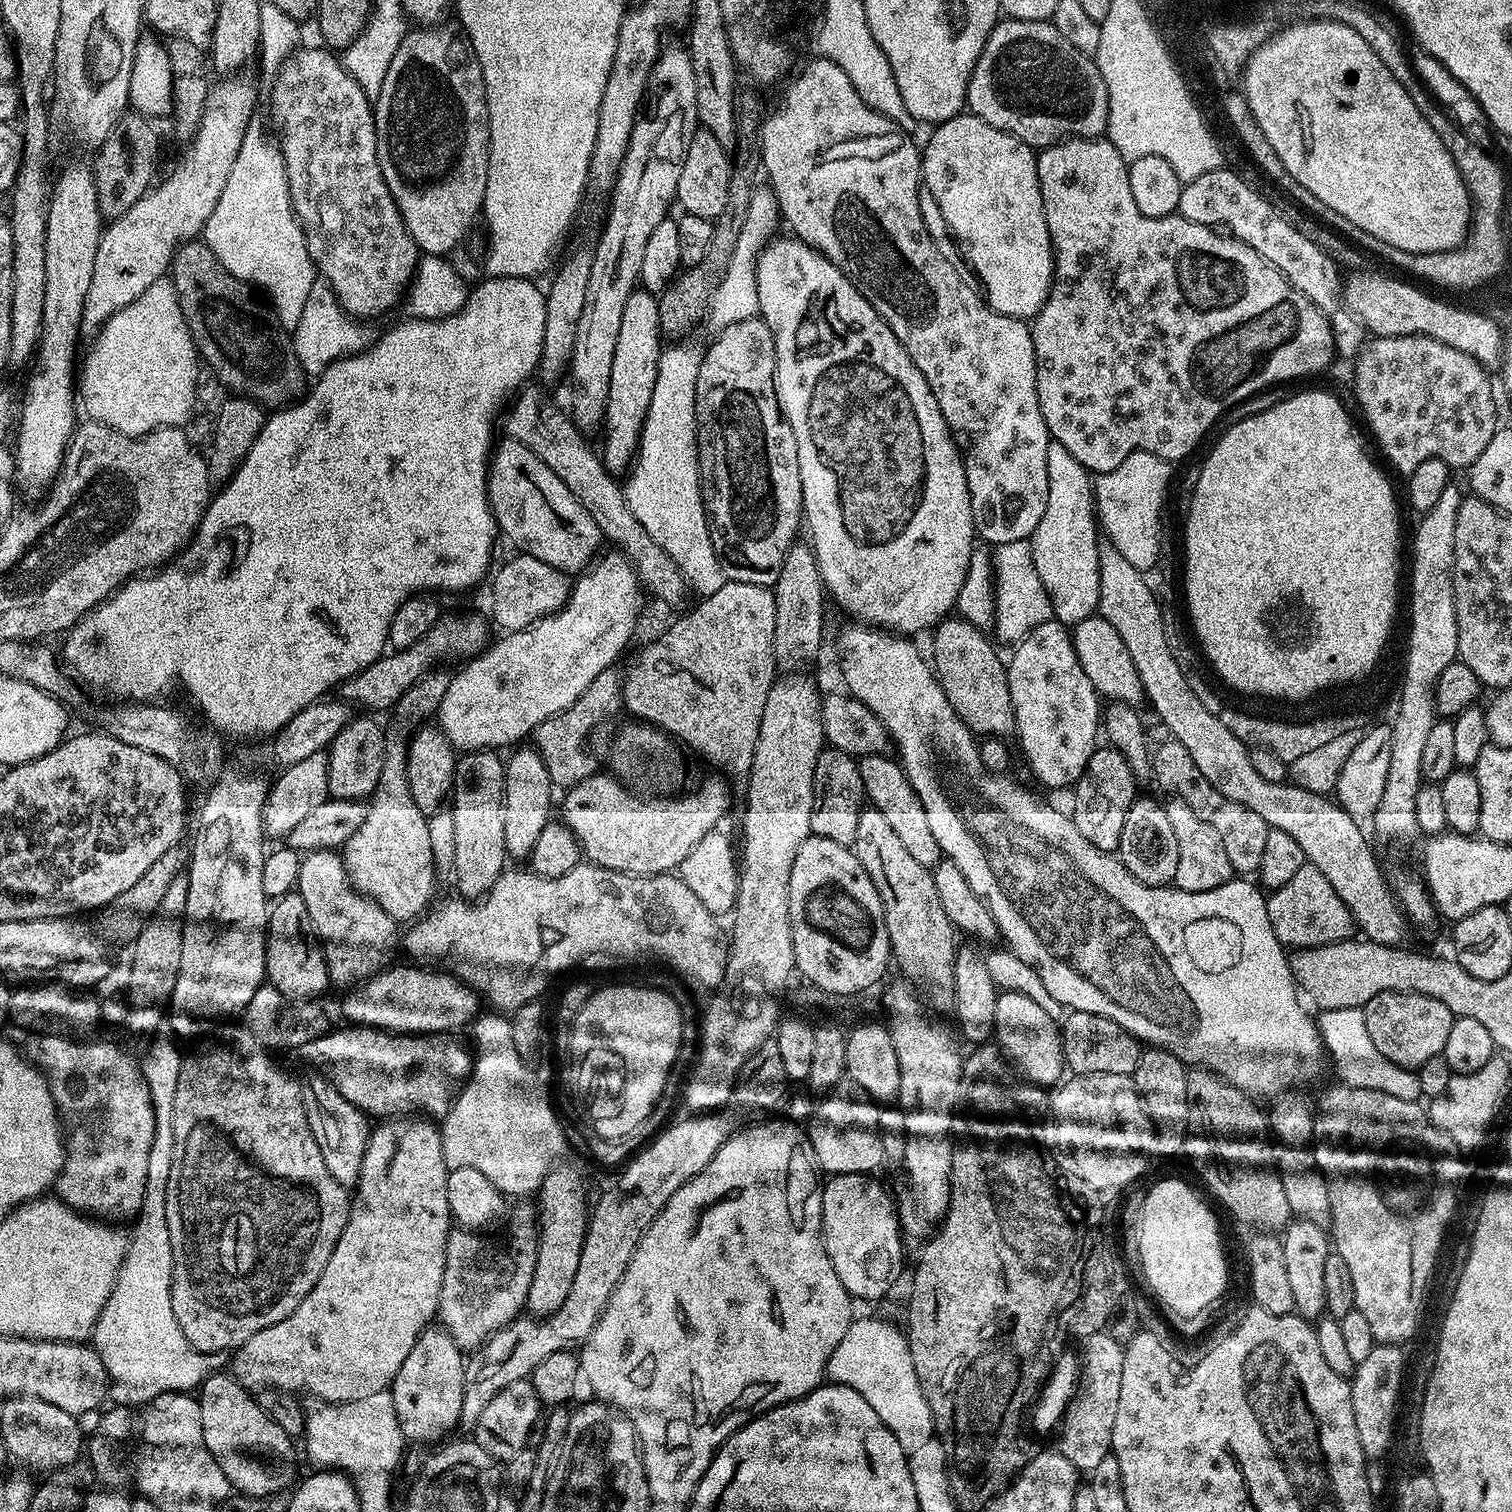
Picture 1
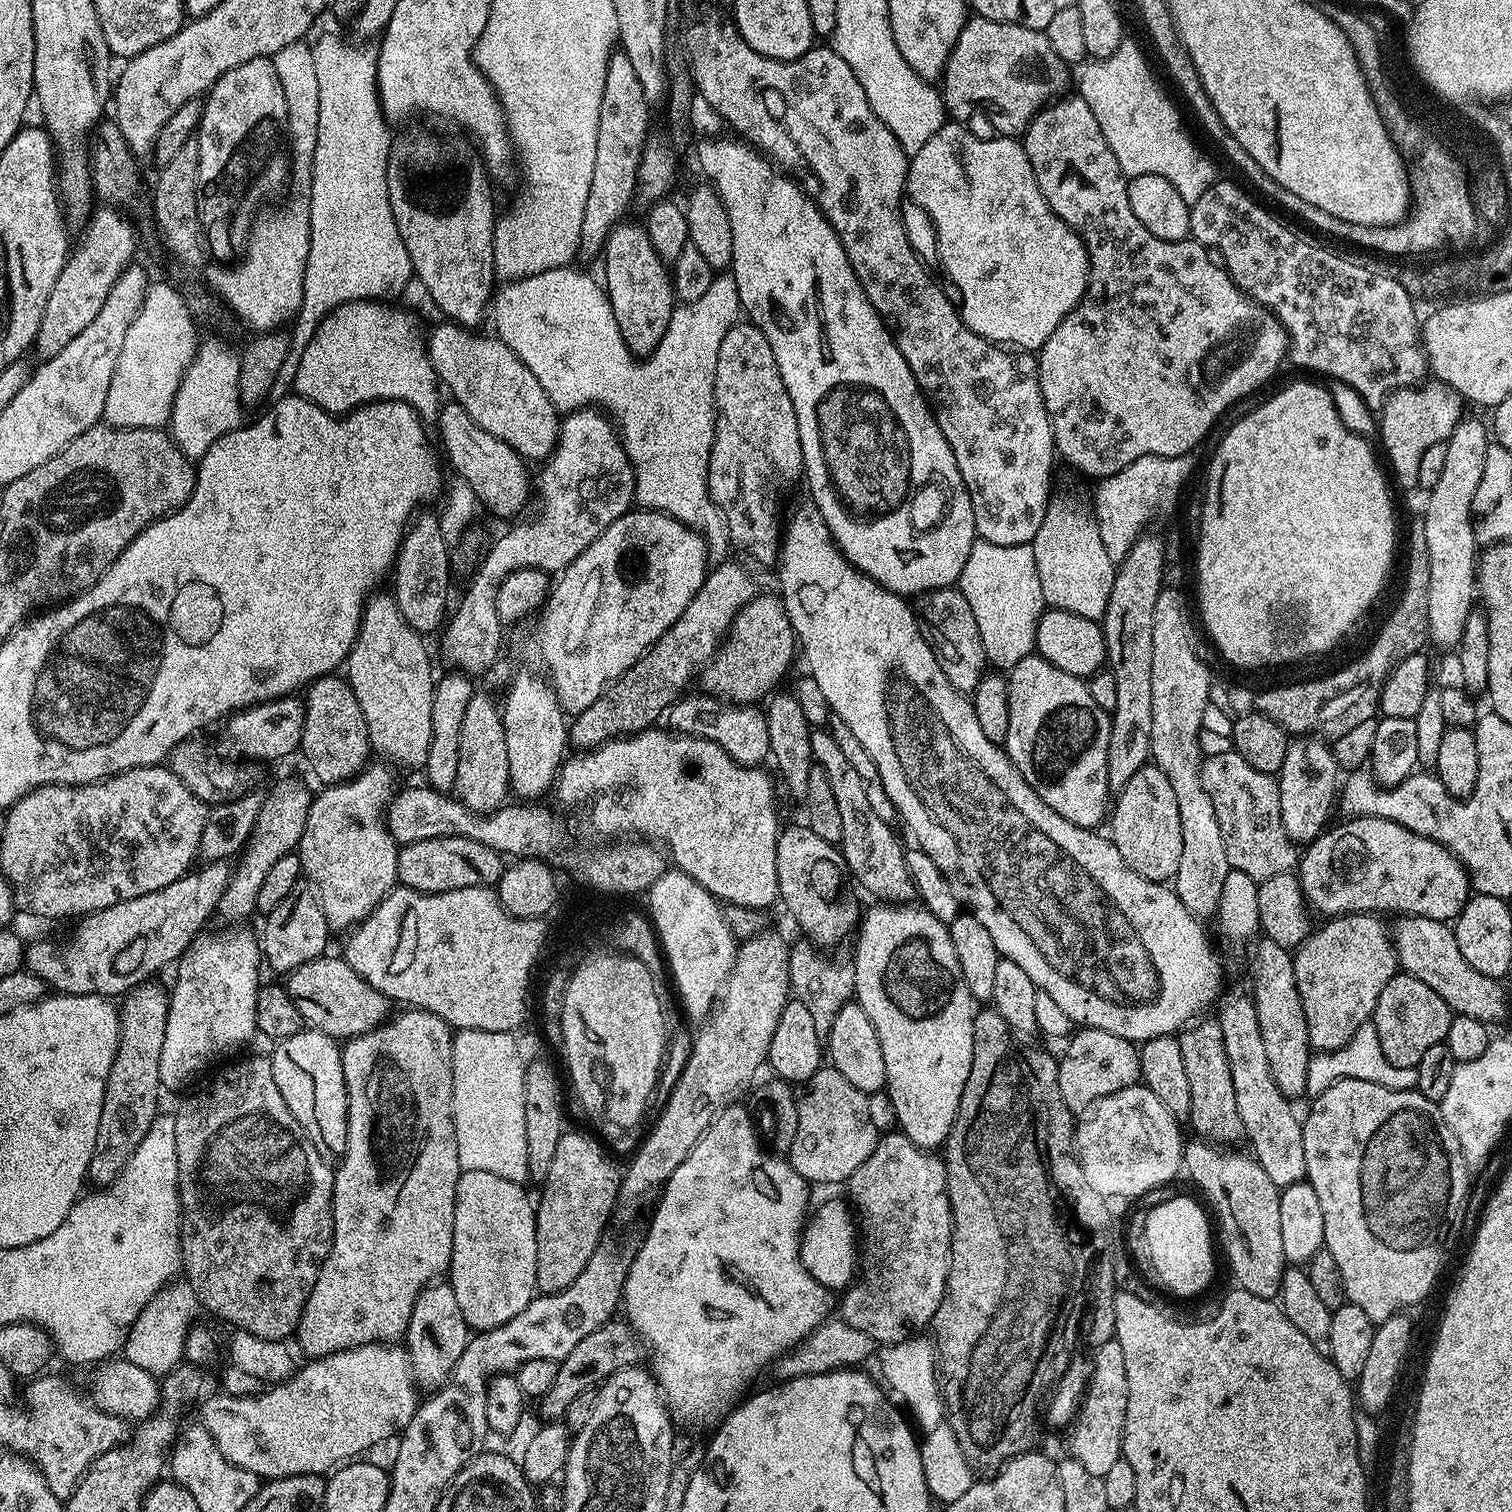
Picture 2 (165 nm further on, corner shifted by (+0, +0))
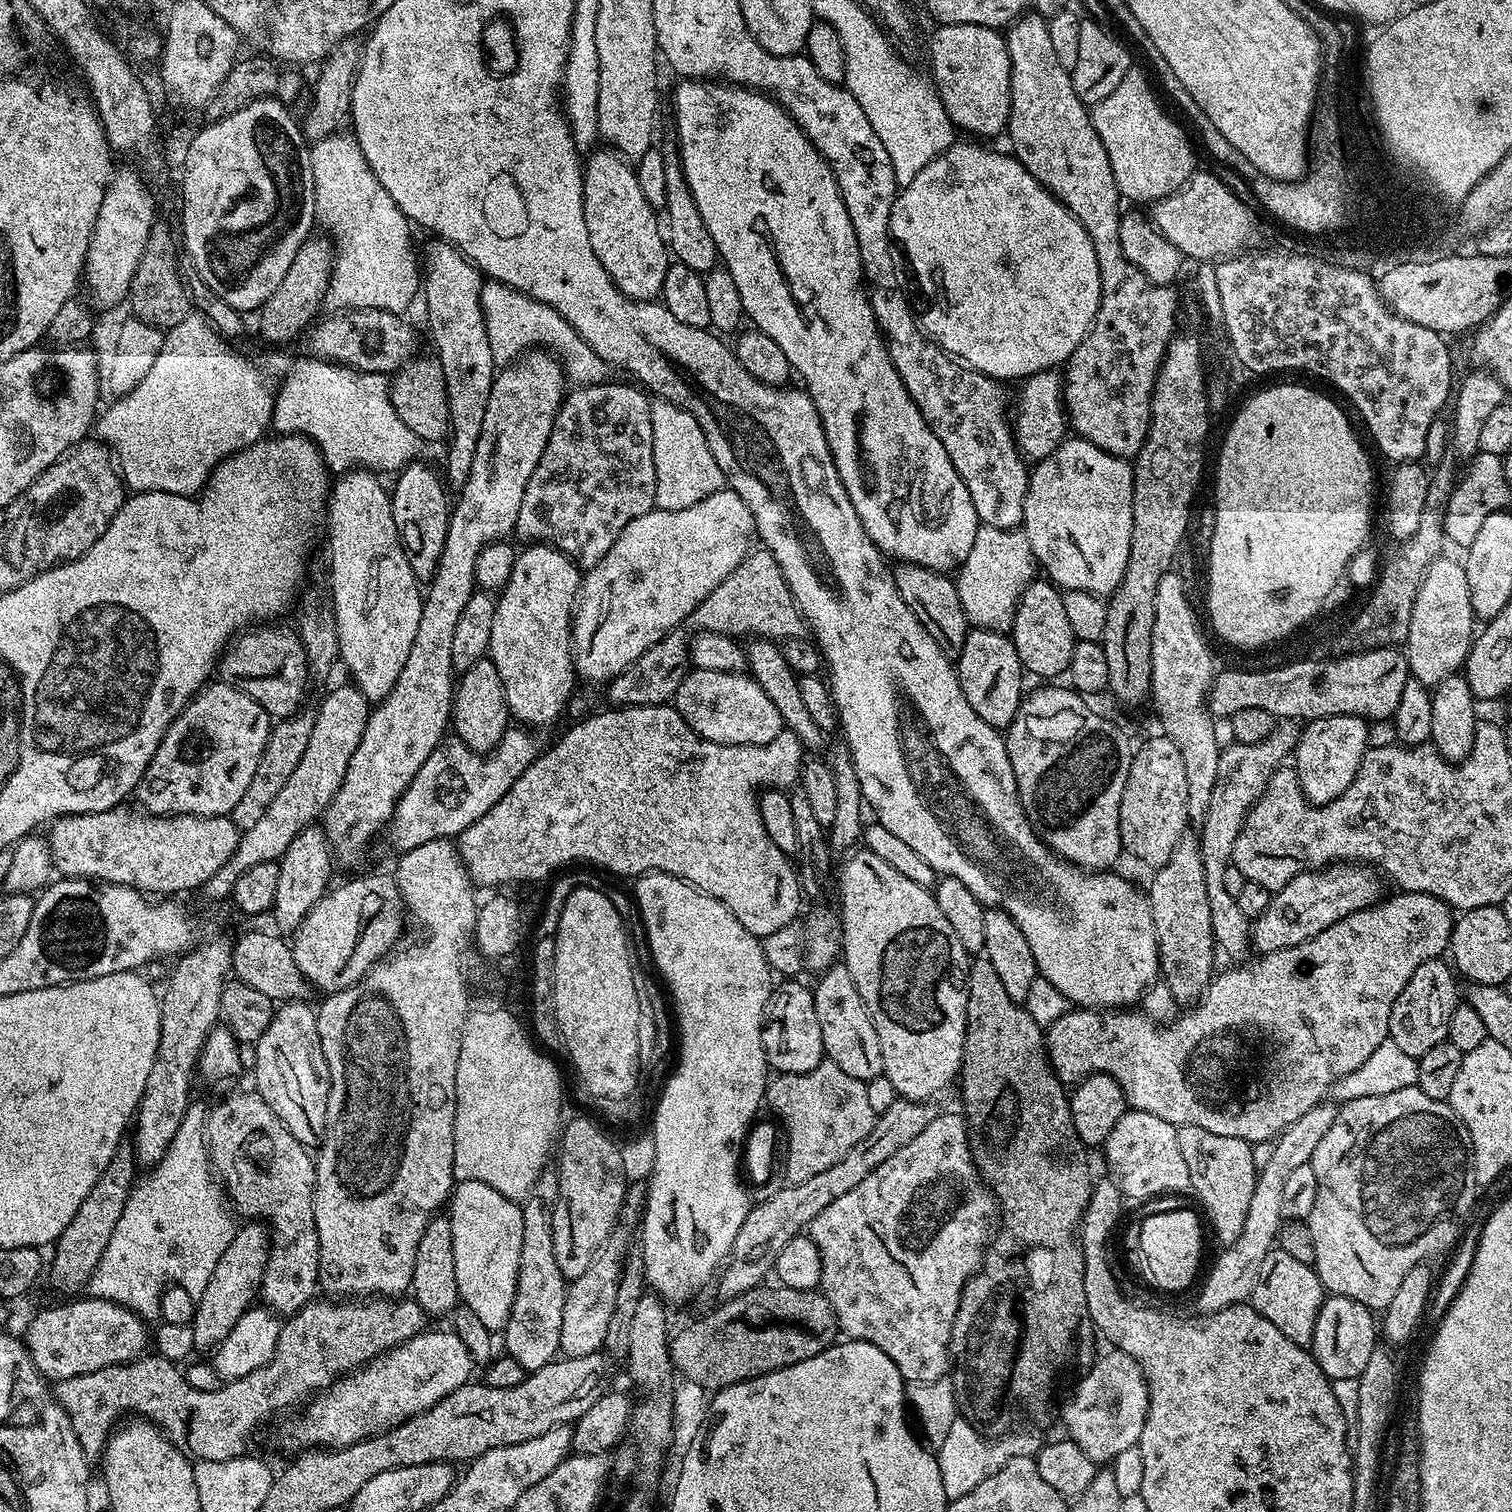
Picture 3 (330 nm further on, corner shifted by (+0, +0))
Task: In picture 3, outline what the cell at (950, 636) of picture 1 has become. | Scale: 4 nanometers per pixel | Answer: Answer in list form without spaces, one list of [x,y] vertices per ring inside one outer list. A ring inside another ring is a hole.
[[[903,562],[892,568],[892,577],[894,586],[898,586],[898,594],[902,594],[902,602],[906,602],[910,610],[914,610],[914,618],[918,618],[918,622],[926,626],[926,634],[930,634],[930,638],[938,642],[938,646],[948,657],[959,657],[970,625],[962,610],[962,602],[958,598],[955,579],[951,575],[935,572],[926,566]]]

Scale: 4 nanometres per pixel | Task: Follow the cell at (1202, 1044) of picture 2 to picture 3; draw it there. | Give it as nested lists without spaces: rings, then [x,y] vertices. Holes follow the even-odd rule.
[[[1185,834],[1178,842],[1170,862],[1155,869],[1152,885],[1146,888],[1148,905],[1152,911],[1152,921],[1156,931],[1156,941],[1160,951],[1160,970],[1163,983],[1168,985],[1170,994],[1177,1005],[1191,1006],[1202,998],[1210,986],[1216,964],[1217,949],[1214,947],[1213,930],[1210,916],[1210,899],[1207,898],[1206,874],[1203,868],[1203,856],[1200,853],[1199,839],[1192,834]]]

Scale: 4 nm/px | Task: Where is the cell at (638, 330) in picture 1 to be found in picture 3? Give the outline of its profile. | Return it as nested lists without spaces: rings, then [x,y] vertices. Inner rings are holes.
[[[607,146],[597,147],[592,154],[584,164],[584,213],[590,246],[620,292],[631,300],[655,301],[663,293],[670,263],[669,245],[661,221],[656,221],[657,209],[642,194],[637,169],[624,155]]]

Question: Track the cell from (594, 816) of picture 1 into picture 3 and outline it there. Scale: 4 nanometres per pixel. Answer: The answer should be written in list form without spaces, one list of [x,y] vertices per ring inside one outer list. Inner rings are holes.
[[[697,668],[689,671],[684,681],[678,686],[674,697],[674,707],[688,725],[698,733],[703,740],[719,744],[765,744],[770,742],[784,728],[784,719],[778,714],[774,702],[762,690],[758,681],[751,675],[739,672],[715,672]]]

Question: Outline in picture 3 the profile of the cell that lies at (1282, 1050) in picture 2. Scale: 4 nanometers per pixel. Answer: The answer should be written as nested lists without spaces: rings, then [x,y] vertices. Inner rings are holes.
[[[1282,724],[1272,731],[1262,742],[1250,744],[1232,743],[1221,751],[1218,762],[1218,777],[1215,779],[1214,790],[1211,791],[1210,806],[1207,807],[1207,816],[1200,825],[1199,842],[1200,853],[1203,856],[1203,868],[1206,874],[1207,898],[1210,899],[1210,916],[1211,926],[1213,930],[1213,939],[1217,947],[1226,955],[1230,956],[1234,962],[1242,962],[1247,959],[1246,952],[1251,951],[1251,921],[1240,907],[1235,895],[1226,888],[1226,872],[1231,865],[1231,856],[1233,854],[1234,842],[1237,841],[1238,834],[1244,825],[1245,818],[1248,816],[1249,810],[1256,804],[1256,800],[1260,797],[1268,786],[1268,782],[1276,769],[1281,767],[1285,761],[1284,757],[1288,757],[1295,751],[1296,742],[1299,740],[1299,731],[1293,725]]]

